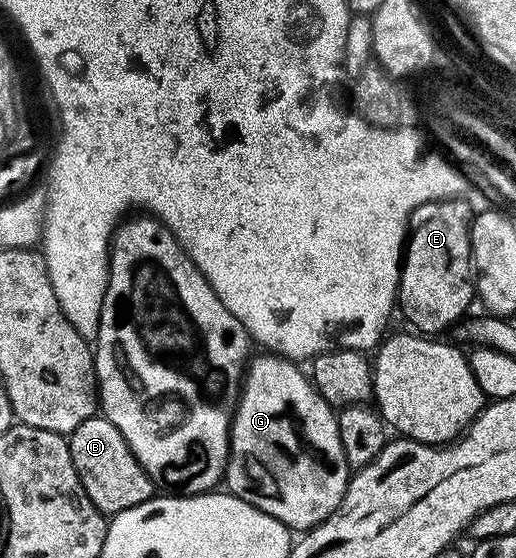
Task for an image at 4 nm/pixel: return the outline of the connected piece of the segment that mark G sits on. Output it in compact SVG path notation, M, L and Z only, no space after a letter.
M262 351L259 354L259 357L254 355L249 358L244 370L244 376L240 382L240 392L236 398L236 404L232 409L232 416L230 418L230 454L226 456L224 489L225 492L232 494L232 496L244 499L244 503L252 503L252 507L256 507L260 511L272 515L280 523L284 523L287 529L291 531L313 529L340 503L340 499L346 490L346 484L348 484L352 476L352 466L346 462L344 447L340 443L338 413L318 394L317 389L314 388L313 381L310 380L309 376L303 370L301 373L298 370L301 368L295 362L291 361L289 357L279 357L277 353L269 351Z

